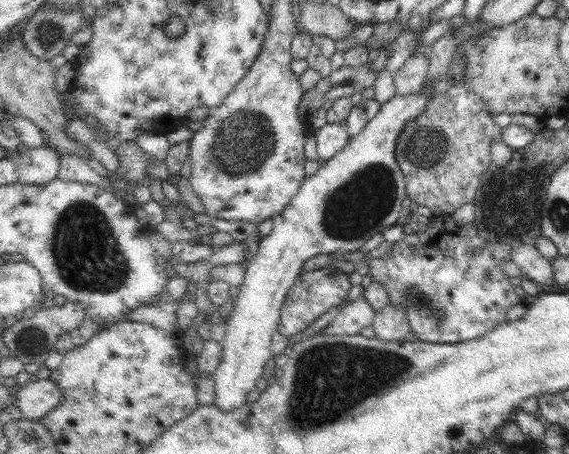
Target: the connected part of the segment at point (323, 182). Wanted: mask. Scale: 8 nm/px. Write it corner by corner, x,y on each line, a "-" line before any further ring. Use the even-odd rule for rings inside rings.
424,81
428,84
428,91
423,93
423,90
418,91
418,93
410,93
410,95
399,95
395,94
394,97
388,99
387,102
380,104
380,109
378,109
378,113
370,119
364,127
362,127
362,131
354,137
354,139
349,139
349,141
344,146
344,149
341,149
334,157
330,160
326,161
326,165
319,168
319,171
314,173
314,175
310,175
310,177
305,177
304,181
301,183
301,186
298,188
296,195
288,202
288,205
284,208
282,213
276,215
273,218
273,228
269,235
264,236
259,241
258,252
256,255
252,256
250,261
247,263
245,268
245,277
244,281
239,285
239,293
234,298
233,310
230,315
226,318
227,322
225,324
225,337
224,341
221,343
223,347
222,360
216,369
215,375
212,376
214,382
214,406
218,407
220,411
232,411
232,409
242,408
246,403
248,403
248,399
246,395
255,391
256,384
258,379
262,378
264,373
264,366
270,359
273,358
273,353
270,349
270,343
272,341
272,335
277,331
278,323
281,318
281,309
286,299
286,294
290,291
292,285
302,271
302,265
305,261
308,261
311,257
314,257
318,254
329,254
338,250
346,250
346,251
356,251
360,249
361,245
364,245
372,236
376,236
380,234
387,228
392,227
393,225
398,224
398,219
401,217
401,213
404,213
402,209
402,201
407,197
406,191
406,182
404,174
402,170
400,170
400,166
398,166
398,162
396,162
396,158
394,158
394,148
396,147
396,138
402,128
405,126
406,122
409,122
409,119
414,119
425,107
429,97
431,96
431,89
433,88
433,83
431,81

